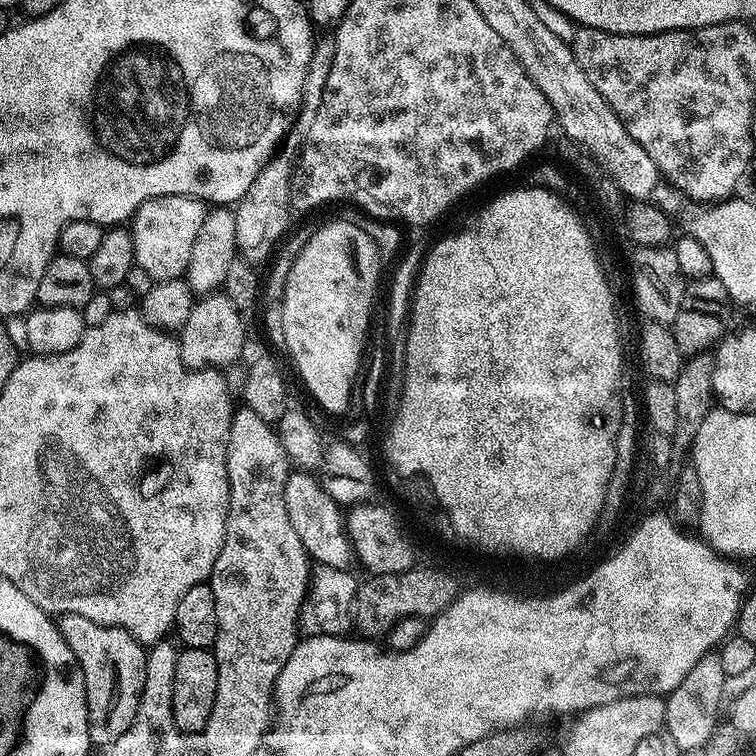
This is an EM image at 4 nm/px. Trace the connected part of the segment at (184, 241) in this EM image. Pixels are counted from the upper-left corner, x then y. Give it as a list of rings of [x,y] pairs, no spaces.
[[[159,196],[142,202],[130,221],[135,265],[146,270],[154,281],[181,279],[187,273],[190,250],[194,250],[194,238],[198,238],[205,211],[205,201],[195,196]]]

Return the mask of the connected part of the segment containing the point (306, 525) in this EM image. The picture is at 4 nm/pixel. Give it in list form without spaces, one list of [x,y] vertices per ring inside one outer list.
[[[289,471],[286,480],[286,514],[290,514],[290,523],[298,533],[298,538],[302,538],[302,546],[317,565],[325,569],[347,571],[352,566],[351,562],[354,562],[354,551],[352,539],[348,536],[345,513],[316,478],[311,472]]]

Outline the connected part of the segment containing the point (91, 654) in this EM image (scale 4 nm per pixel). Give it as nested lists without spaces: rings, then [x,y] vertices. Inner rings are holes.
[[[82,614],[59,617],[58,627],[62,638],[82,666],[88,703],[88,733],[93,745],[110,745],[122,738],[122,734],[130,730],[130,722],[134,722],[142,682],[146,682],[148,654],[145,645],[137,642],[126,630],[90,622],[90,618],[82,618]]]

